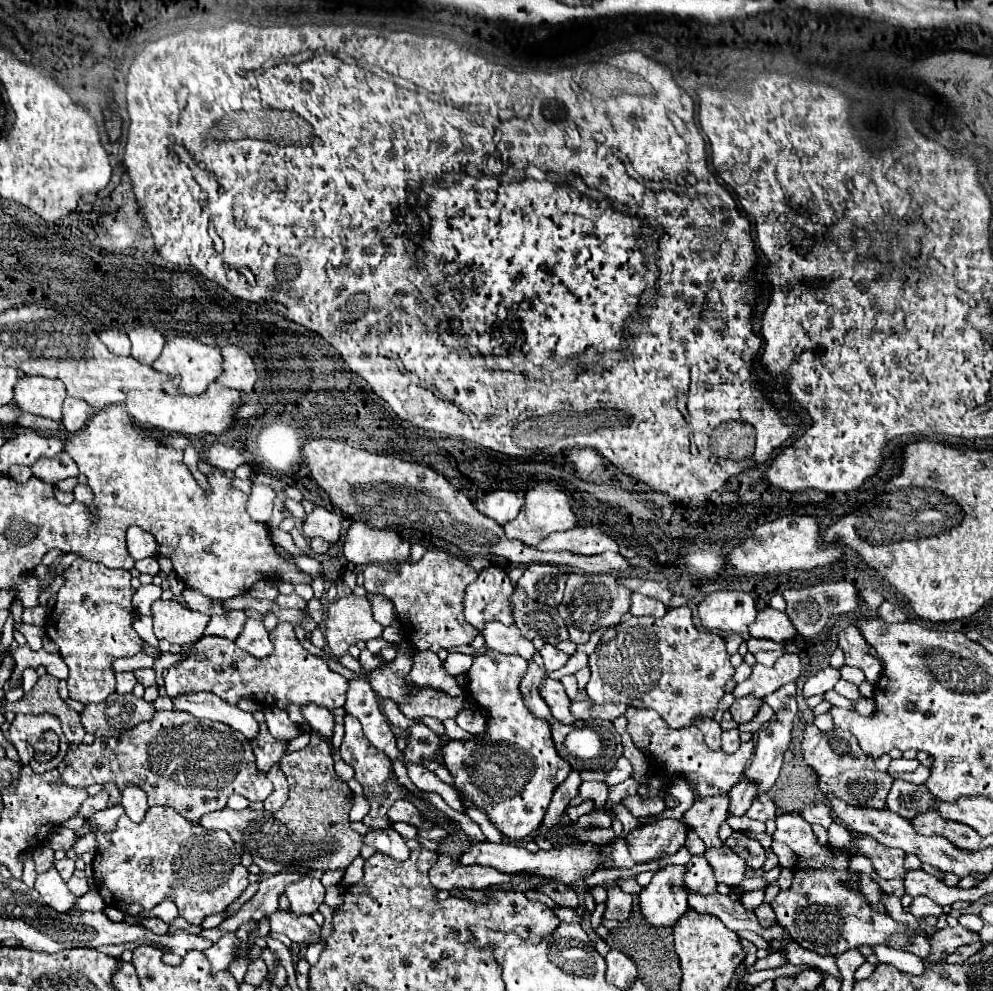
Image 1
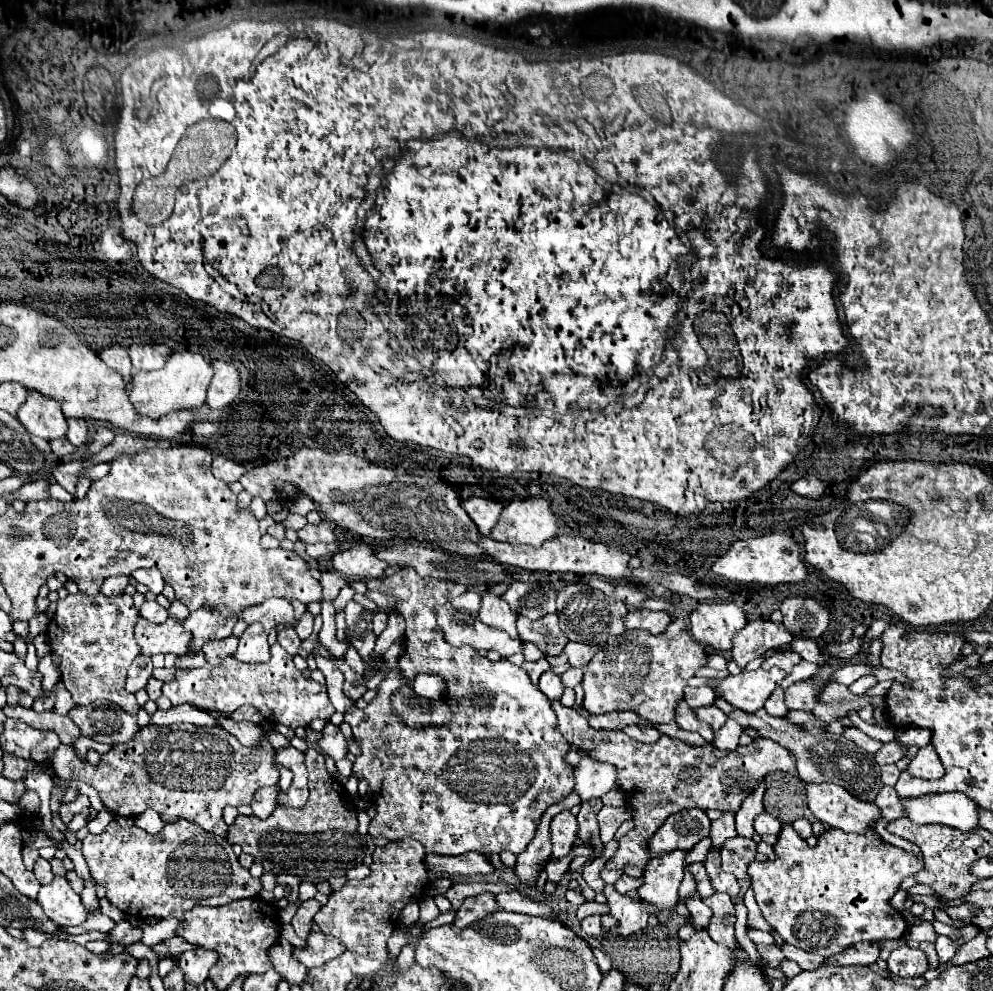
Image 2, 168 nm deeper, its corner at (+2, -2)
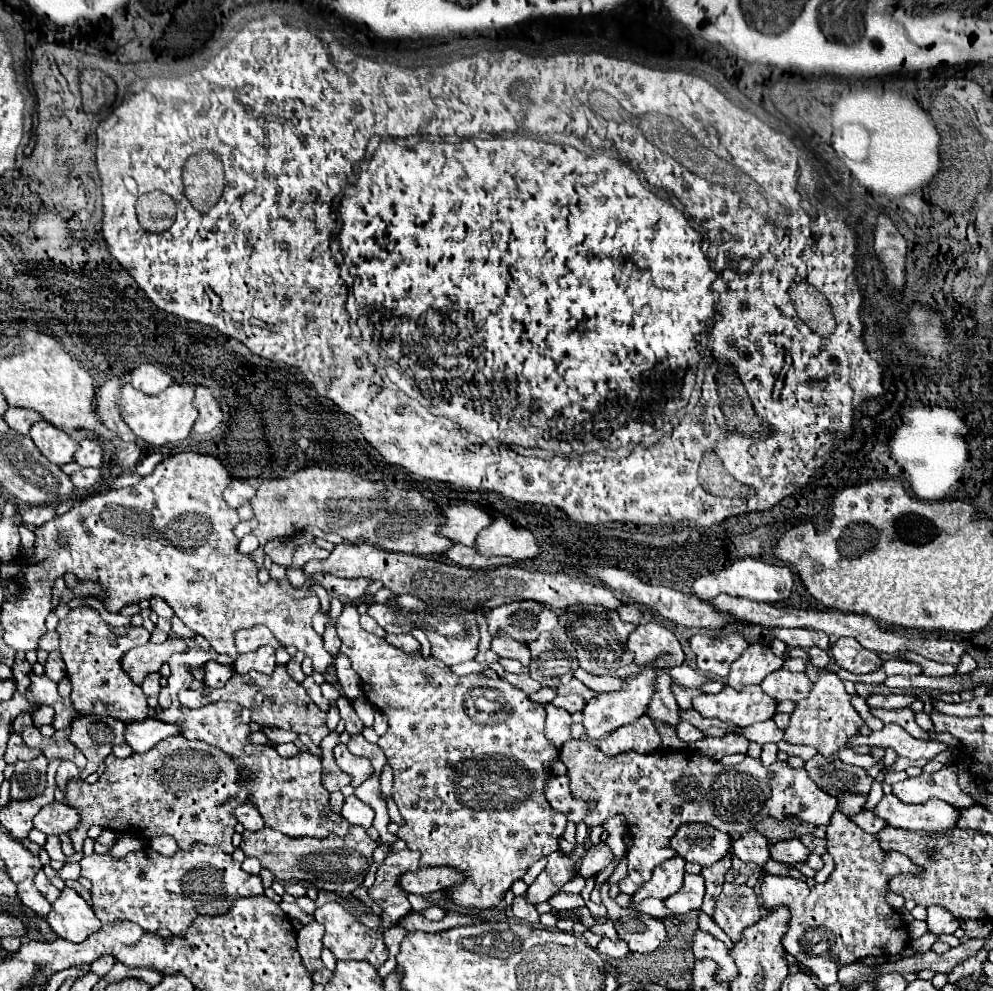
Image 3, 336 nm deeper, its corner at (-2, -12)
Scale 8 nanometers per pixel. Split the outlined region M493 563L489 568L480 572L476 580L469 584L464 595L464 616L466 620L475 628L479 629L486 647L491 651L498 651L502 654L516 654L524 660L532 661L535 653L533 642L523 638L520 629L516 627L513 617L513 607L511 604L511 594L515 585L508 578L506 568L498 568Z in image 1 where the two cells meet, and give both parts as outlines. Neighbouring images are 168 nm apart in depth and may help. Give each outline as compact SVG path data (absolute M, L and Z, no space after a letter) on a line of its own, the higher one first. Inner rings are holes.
M493 563L482 570L465 591L463 614L478 629L489 621L500 621L505 626L515 625L510 600L515 585L510 582L506 568L496 565Z
M489 621L479 629L486 647L502 654L516 654L524 660L532 661L535 653L533 642L523 638L516 625L505 626L500 621Z

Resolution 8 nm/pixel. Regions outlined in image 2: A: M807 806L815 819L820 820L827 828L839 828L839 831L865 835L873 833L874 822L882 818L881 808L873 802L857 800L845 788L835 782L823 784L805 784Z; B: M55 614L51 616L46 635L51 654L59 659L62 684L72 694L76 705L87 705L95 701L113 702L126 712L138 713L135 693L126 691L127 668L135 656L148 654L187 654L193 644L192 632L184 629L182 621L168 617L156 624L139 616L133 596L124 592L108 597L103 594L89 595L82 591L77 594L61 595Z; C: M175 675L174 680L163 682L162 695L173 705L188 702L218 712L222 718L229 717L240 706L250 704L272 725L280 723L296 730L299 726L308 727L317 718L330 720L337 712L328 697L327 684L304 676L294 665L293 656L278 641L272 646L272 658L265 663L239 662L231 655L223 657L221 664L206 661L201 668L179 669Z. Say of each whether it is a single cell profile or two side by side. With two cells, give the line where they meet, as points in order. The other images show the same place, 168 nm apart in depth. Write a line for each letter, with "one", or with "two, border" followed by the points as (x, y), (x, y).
A: one
B: two, border (139, 616), (133, 625), (133, 634), (141, 652)
C: one

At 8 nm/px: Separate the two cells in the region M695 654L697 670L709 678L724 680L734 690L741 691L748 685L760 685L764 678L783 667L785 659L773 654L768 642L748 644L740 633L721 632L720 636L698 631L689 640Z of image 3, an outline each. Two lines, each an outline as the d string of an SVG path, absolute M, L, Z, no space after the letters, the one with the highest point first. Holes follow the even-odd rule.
M698 631L689 640L697 670L709 678L726 681L730 667L749 646L740 633L721 632L720 636Z
M768 642L749 644L730 667L726 684L741 691L748 685L760 685L764 678L783 667L785 659L777 657Z

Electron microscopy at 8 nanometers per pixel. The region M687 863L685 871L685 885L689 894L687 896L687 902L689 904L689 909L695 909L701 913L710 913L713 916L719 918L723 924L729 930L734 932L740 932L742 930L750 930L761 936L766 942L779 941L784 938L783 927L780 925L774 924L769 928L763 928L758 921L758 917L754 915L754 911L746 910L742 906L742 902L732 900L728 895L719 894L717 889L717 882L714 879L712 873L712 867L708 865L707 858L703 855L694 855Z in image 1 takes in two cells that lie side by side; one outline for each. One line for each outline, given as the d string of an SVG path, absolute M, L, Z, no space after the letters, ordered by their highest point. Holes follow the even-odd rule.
M694 855L687 863L685 871L685 885L689 893L709 896L717 892L717 882L708 865L707 858L703 855Z
M689 893L687 896L689 909L695 909L701 913L710 913L719 918L729 930L740 932L750 930L761 936L766 942L779 941L784 938L783 927L774 924L769 928L763 928L754 915L754 911L746 910L742 902L732 900L728 895L714 894L702 896Z

